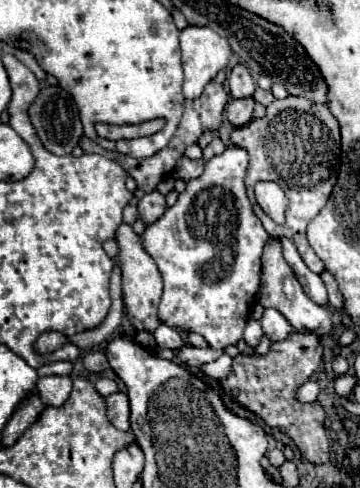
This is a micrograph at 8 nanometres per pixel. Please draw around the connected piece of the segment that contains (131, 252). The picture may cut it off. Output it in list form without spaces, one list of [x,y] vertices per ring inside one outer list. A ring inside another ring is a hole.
[[[119,225],[117,229],[117,243],[119,243],[119,263],[123,273],[123,301],[127,309],[127,317],[133,323],[137,331],[155,331],[161,321],[157,315],[157,305],[163,291],[163,279],[161,273],[153,261],[153,257],[145,251],[141,235],[137,235],[131,225]]]

